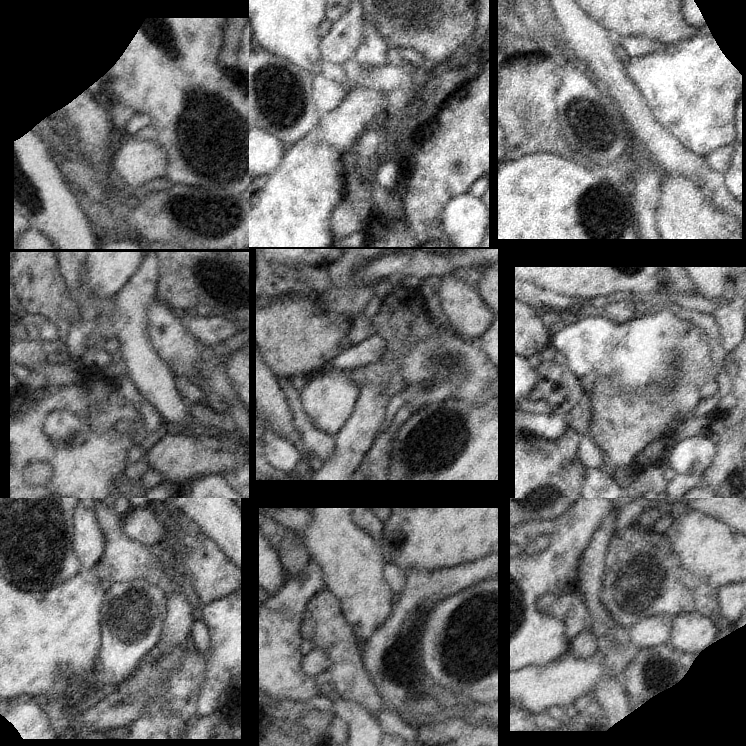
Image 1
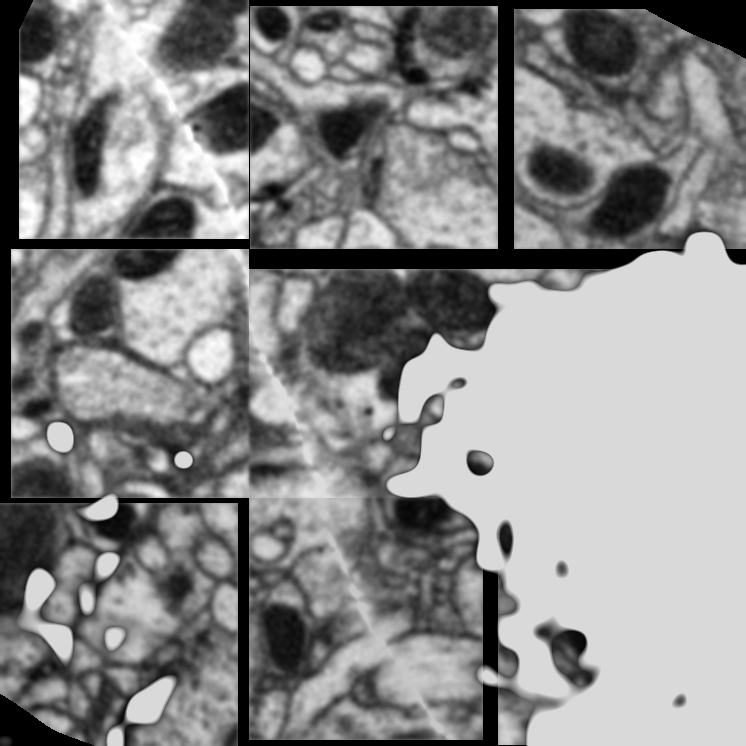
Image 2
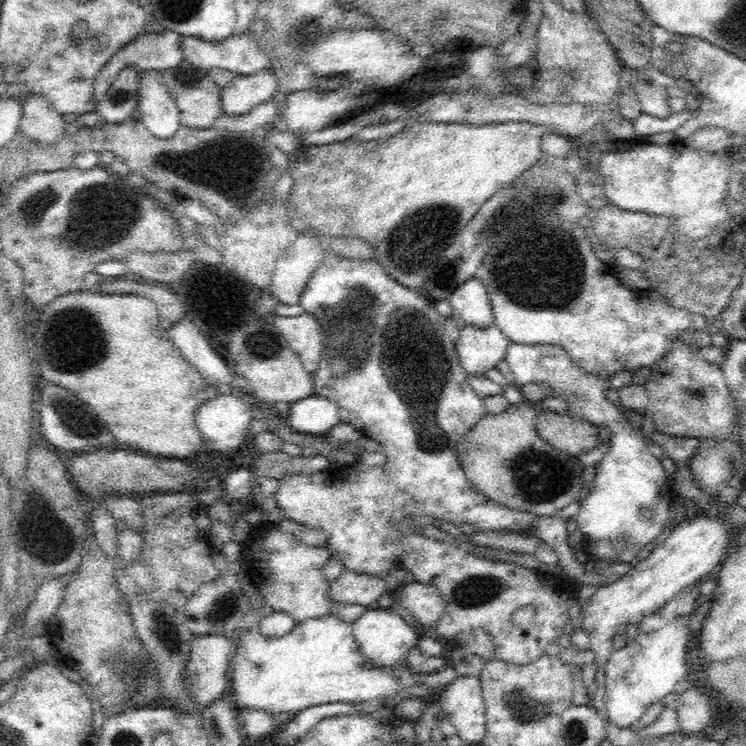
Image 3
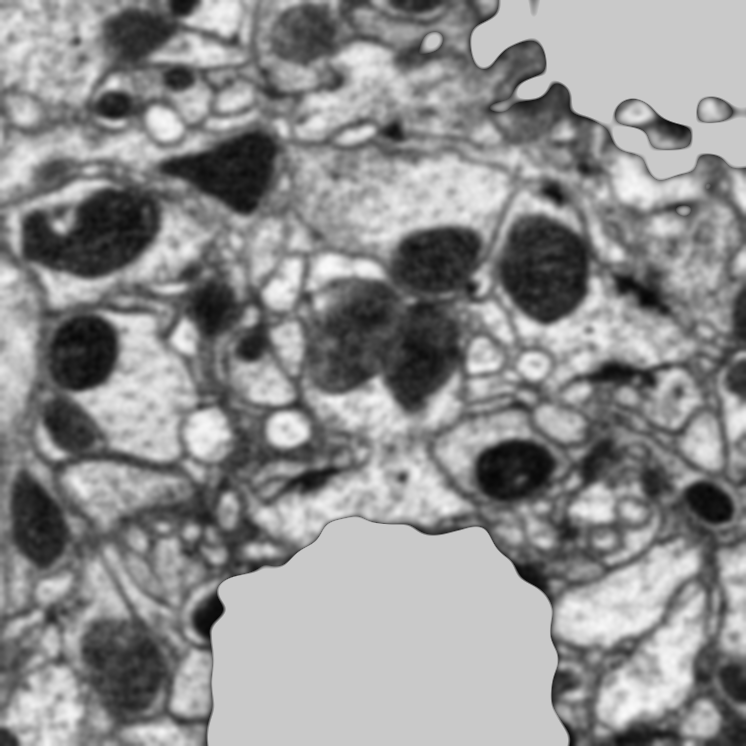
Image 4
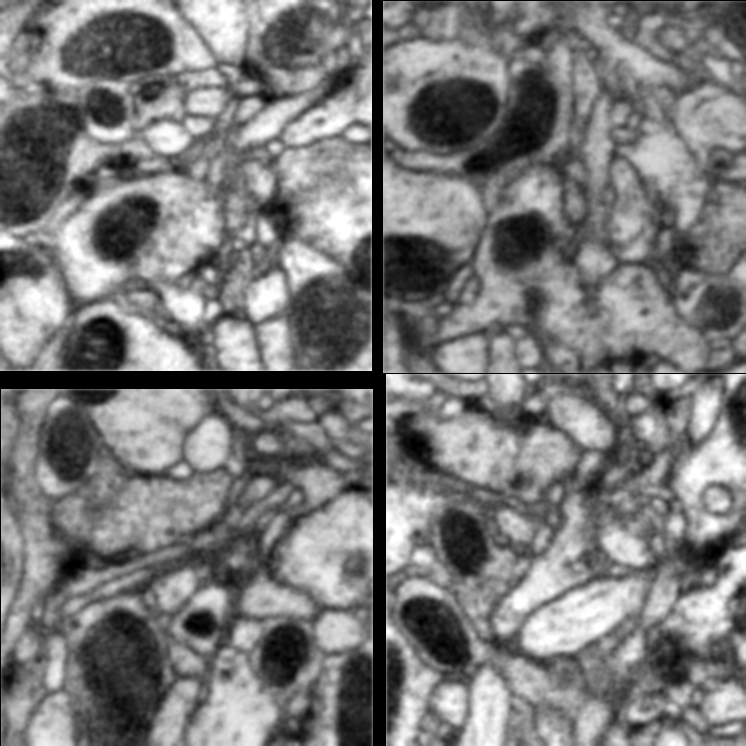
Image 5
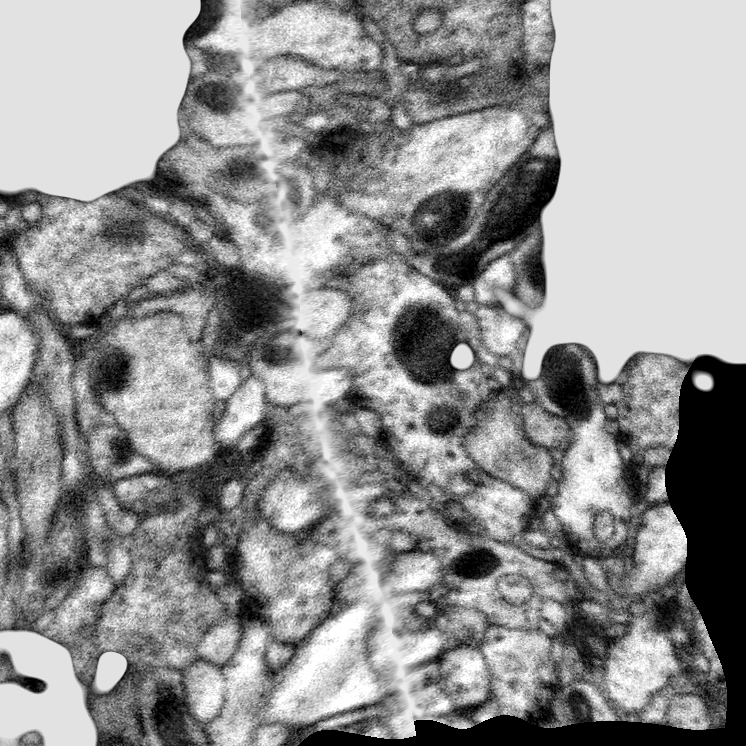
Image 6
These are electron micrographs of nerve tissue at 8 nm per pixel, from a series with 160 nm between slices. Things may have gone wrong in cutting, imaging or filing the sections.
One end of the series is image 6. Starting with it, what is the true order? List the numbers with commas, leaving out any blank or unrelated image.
6, 3, 4, 2, 5, 1

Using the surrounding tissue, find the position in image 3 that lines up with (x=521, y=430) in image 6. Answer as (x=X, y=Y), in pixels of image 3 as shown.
(x=537, y=444)

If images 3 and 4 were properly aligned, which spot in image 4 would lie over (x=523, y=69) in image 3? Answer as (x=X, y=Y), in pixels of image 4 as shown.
(x=503, y=80)

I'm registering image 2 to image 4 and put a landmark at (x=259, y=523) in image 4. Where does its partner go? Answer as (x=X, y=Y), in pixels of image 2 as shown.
(x=225, y=460)

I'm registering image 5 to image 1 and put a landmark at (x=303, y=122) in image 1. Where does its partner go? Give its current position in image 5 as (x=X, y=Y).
(x=276, y=626)

